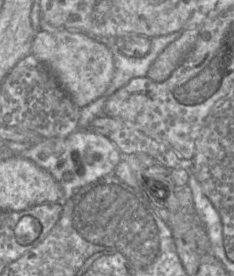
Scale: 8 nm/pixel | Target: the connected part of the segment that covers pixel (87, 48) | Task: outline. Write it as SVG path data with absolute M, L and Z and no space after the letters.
M38 30L31 54L53 72L61 88L79 108L103 96L113 78L114 60L109 46L81 32Z

